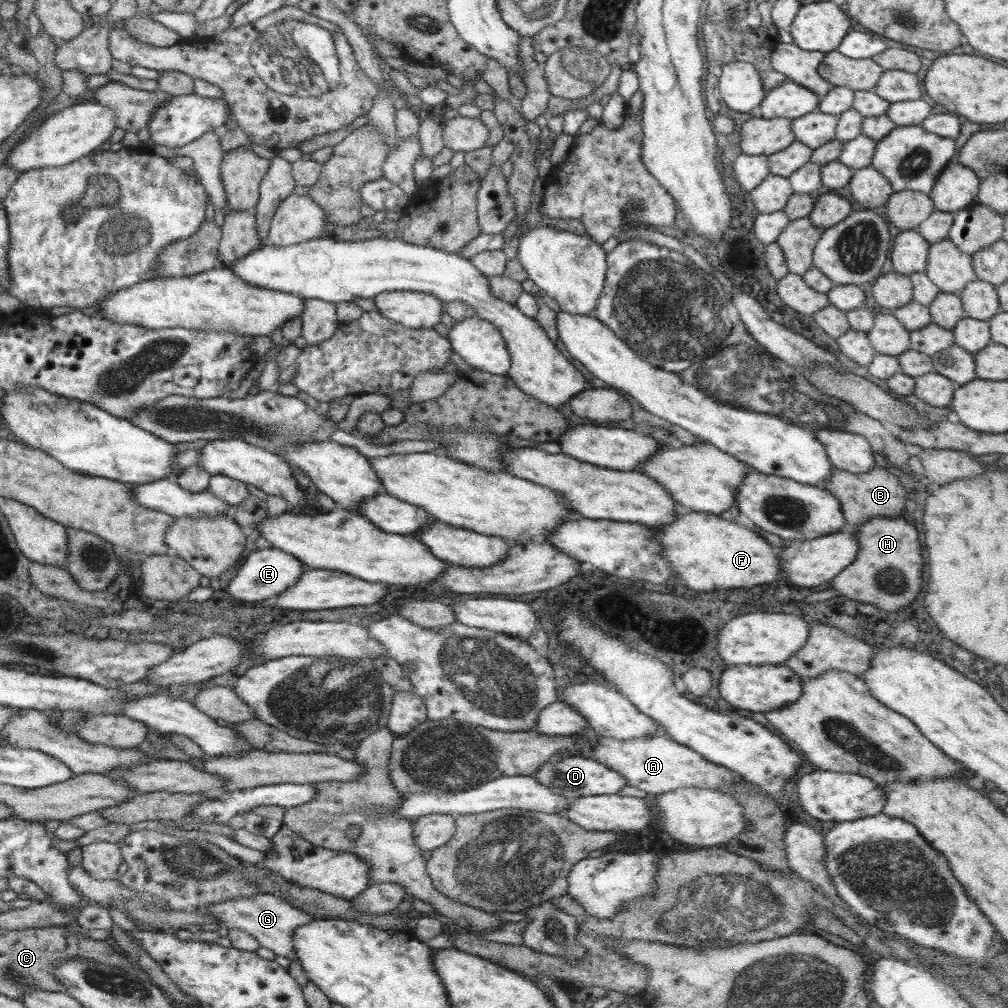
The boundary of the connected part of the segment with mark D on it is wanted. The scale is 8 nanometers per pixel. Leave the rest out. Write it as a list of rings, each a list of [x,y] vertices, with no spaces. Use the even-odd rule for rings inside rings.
[[[586,754],[563,756],[561,760],[545,762],[533,775],[540,786],[552,790],[552,794],[560,794],[570,800],[586,796],[614,795],[626,787],[627,780],[604,763],[589,758]]]

